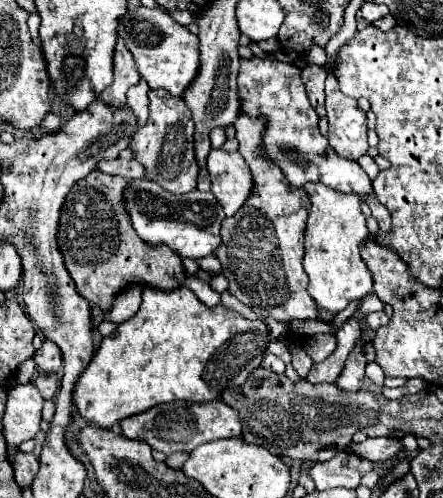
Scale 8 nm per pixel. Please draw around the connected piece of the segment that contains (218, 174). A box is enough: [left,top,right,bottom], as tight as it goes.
[206,149,252,217]

